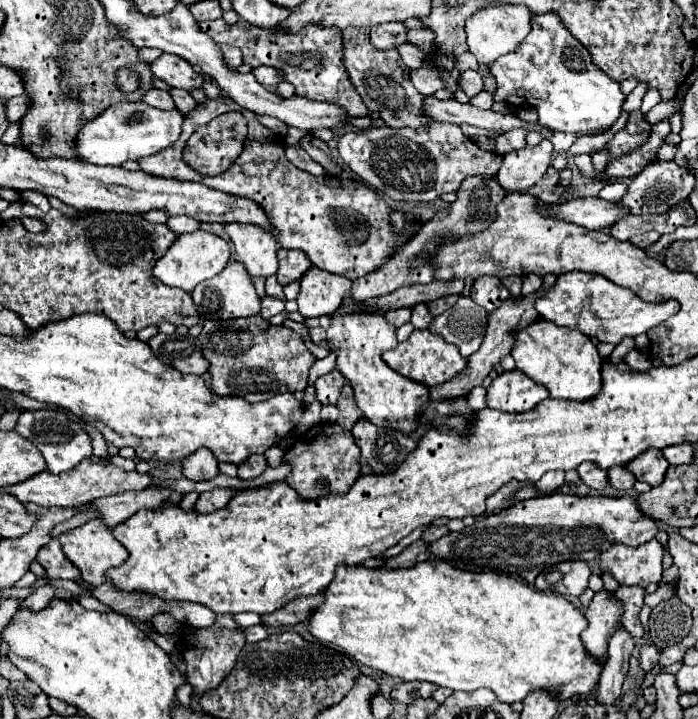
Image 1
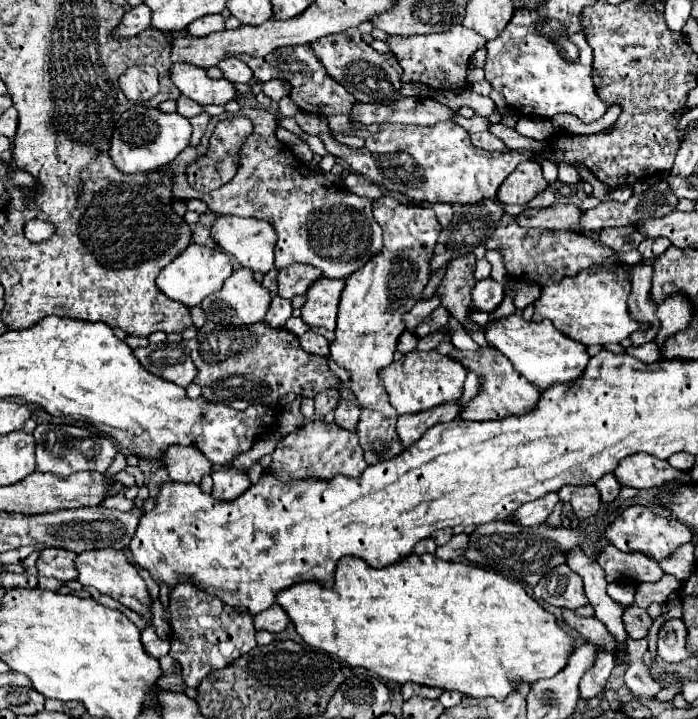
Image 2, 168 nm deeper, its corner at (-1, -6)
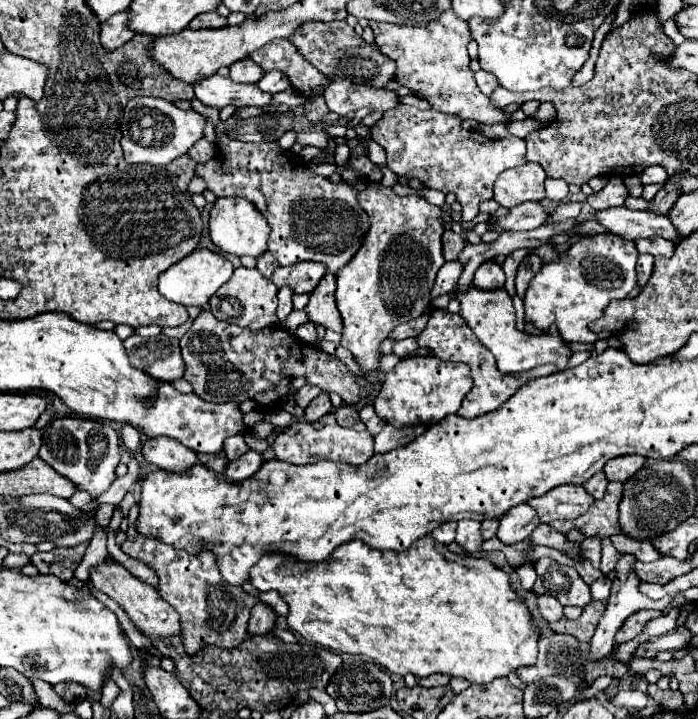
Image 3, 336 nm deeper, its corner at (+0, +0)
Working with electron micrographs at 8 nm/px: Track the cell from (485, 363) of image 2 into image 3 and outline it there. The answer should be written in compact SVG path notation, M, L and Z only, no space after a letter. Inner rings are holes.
M433 310L431 312L425 330L417 336L417 344L419 344L419 348L429 348L431 354L435 358L439 358L439 360L465 362L471 368L473 388L467 392L467 396L463 400L463 406L457 412L463 418L477 418L477 416L483 416L483 414L487 414L491 410L497 410L527 380L533 380L533 378L539 378L539 376L547 376L547 374L557 372L557 366L545 364L545 366L537 366L537 368L533 368L529 372L521 372L521 374L501 374L497 370L495 362L493 362L493 356L489 356L489 352L485 350L485 346L481 346L481 342L477 342L477 336L471 334L469 326L461 324L459 314L451 314L451 312L445 312L445 310Z

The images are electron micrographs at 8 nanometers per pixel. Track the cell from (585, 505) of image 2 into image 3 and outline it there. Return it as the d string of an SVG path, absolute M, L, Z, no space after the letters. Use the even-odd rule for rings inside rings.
M557 486L539 498L529 498L527 504L539 514L539 520L549 524L551 520L575 520L585 514L593 496L583 486Z

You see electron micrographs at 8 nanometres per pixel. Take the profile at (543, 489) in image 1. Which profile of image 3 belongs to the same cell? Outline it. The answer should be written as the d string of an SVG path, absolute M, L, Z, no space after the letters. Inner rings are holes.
M517 504L507 514L501 516L501 526L497 530L497 538L505 544L517 544L529 538L533 528L539 524L537 512L529 504Z

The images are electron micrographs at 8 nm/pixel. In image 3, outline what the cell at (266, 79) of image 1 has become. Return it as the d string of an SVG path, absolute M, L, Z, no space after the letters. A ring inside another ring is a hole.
M271 70L271 72L267 72L267 74L257 82L257 86L259 86L261 90L269 92L269 94L277 94L277 92L287 90L287 88L291 86L291 82L289 82L289 78L287 78L285 74L281 74L279 70Z

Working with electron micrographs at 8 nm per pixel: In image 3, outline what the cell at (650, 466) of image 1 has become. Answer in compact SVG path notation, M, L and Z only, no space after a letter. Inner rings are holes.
M625 456L625 458L613 458L605 464L603 472L609 482L625 482L631 478L641 466L645 466L645 458L641 456Z

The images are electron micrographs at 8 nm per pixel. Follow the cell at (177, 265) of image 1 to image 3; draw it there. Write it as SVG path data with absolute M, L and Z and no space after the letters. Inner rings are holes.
M199 248L159 276L159 292L167 300L183 306L203 306L231 276L233 276L233 264L225 256L215 254L207 248Z

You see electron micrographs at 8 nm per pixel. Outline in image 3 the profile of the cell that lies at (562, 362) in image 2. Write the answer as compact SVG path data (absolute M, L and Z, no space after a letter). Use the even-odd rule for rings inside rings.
M469 286L467 290L461 290L461 288L455 290L453 298L457 298L461 304L459 316L473 330L479 342L495 356L497 368L501 372L517 374L517 372L525 372L541 364L555 364L559 370L567 366L567 360L571 358L573 352L565 346L557 330L549 330L549 334L541 334L541 336L533 336L533 334L525 334L517 330L515 308L505 288L481 290L477 286Z

